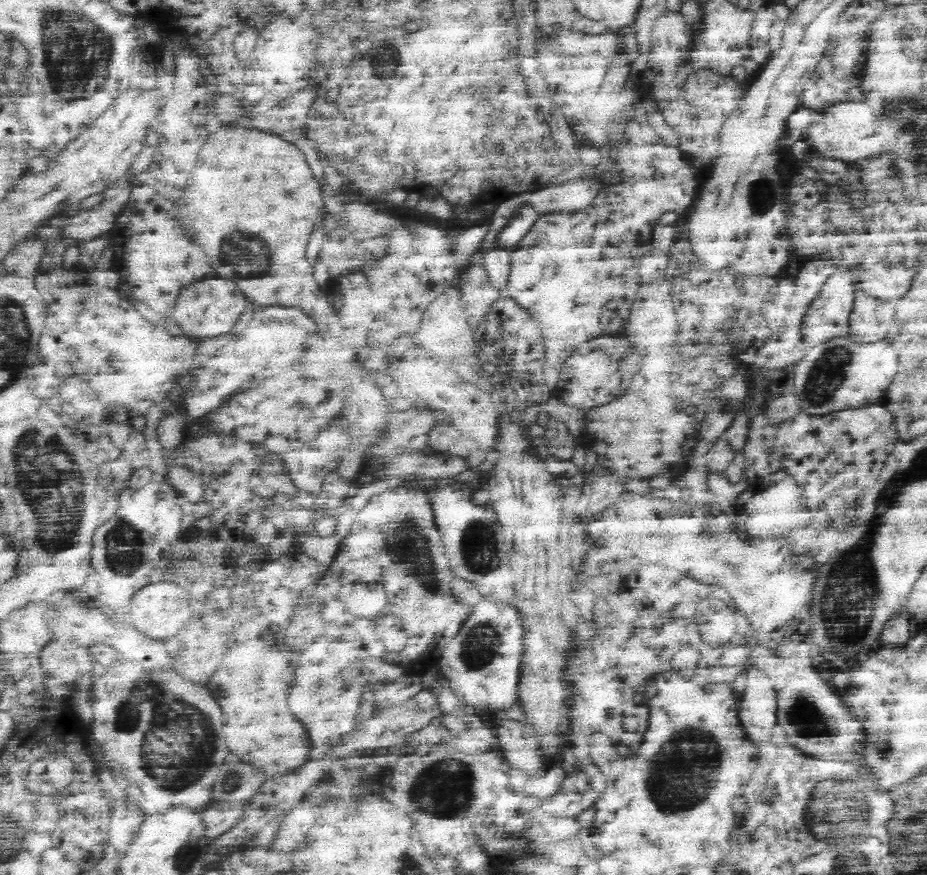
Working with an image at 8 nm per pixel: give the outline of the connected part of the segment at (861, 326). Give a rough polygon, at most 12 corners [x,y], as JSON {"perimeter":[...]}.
{"perimeter":[[860,286],[848,332],[864,344],[890,339],[896,302]]}

